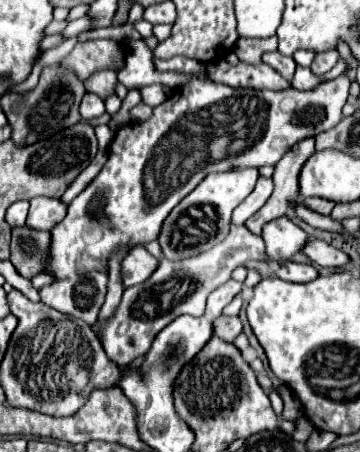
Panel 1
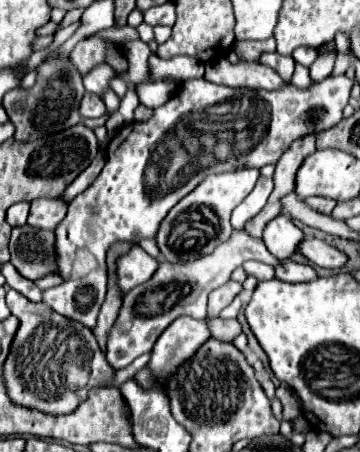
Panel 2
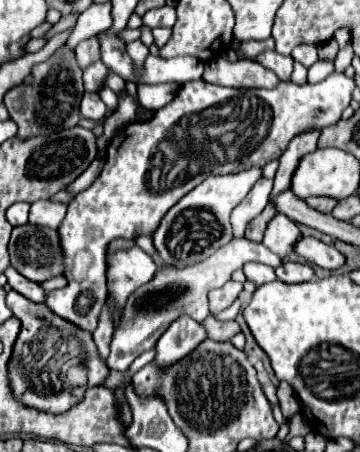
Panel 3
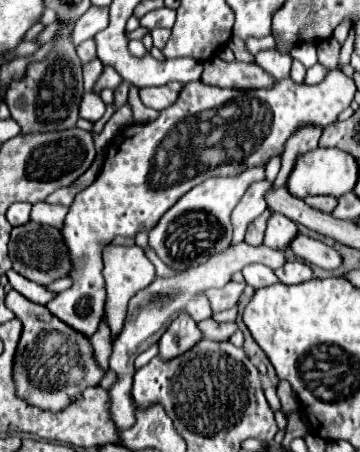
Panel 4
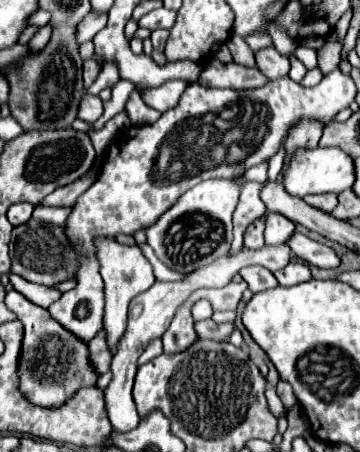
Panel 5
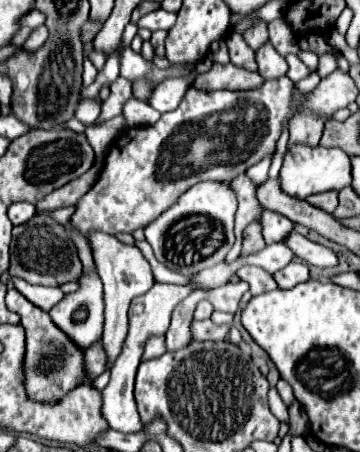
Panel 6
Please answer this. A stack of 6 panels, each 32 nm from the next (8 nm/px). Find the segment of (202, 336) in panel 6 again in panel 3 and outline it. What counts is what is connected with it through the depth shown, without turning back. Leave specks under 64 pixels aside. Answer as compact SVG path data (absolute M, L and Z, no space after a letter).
M208 316L204 322L202 322L204 330L206 330L206 336L210 340L216 340L216 342L224 342L224 340L230 340L234 334L240 332L240 326L236 322L220 322L216 320L214 316Z

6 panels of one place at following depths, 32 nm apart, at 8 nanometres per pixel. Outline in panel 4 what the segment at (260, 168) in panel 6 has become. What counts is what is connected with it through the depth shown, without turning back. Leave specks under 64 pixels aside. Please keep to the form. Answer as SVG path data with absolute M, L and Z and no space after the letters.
M264 166L248 168L244 174L230 178L208 178L196 188L188 190L160 220L154 228L148 230L148 244L158 254L158 258L176 272L188 270L208 262L212 254L224 252L232 242L232 224L230 214L236 208L240 196L248 184L264 180Z

